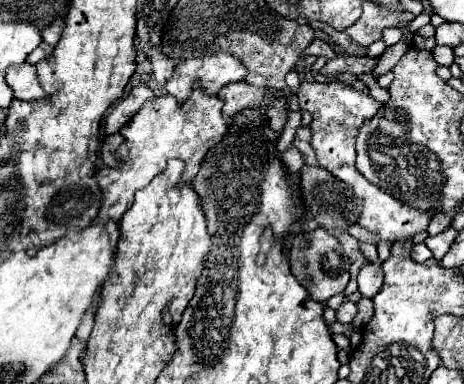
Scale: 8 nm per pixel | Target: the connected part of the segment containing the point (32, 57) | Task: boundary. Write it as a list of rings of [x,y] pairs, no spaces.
[[[41,42],[29,56],[27,56],[27,62],[31,62],[31,64],[37,64],[39,60],[43,60],[43,58],[47,58],[49,54],[53,52],[53,46],[49,46],[49,44],[45,44],[45,42]]]

